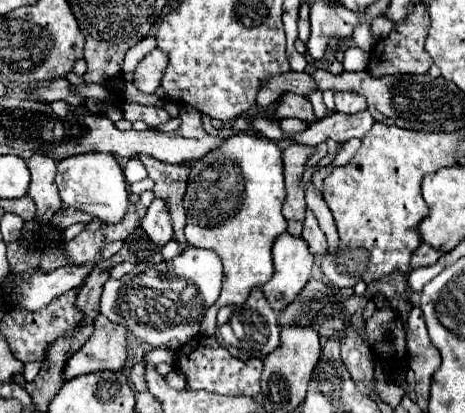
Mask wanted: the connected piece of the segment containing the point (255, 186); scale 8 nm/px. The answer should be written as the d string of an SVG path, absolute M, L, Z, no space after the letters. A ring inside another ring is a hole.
M235 133L229 139L221 141L219 147L205 153L189 171L187 191L183 199L183 207L187 211L187 227L185 239L193 247L213 249L223 261L223 289L213 307L207 309L201 321L201 333L215 333L215 315L225 305L241 305L247 301L253 287L265 285L273 275L271 247L275 237L287 231L287 221L281 215L281 207L285 201L285 181L283 181L283 151L277 143L265 141L257 135Z

